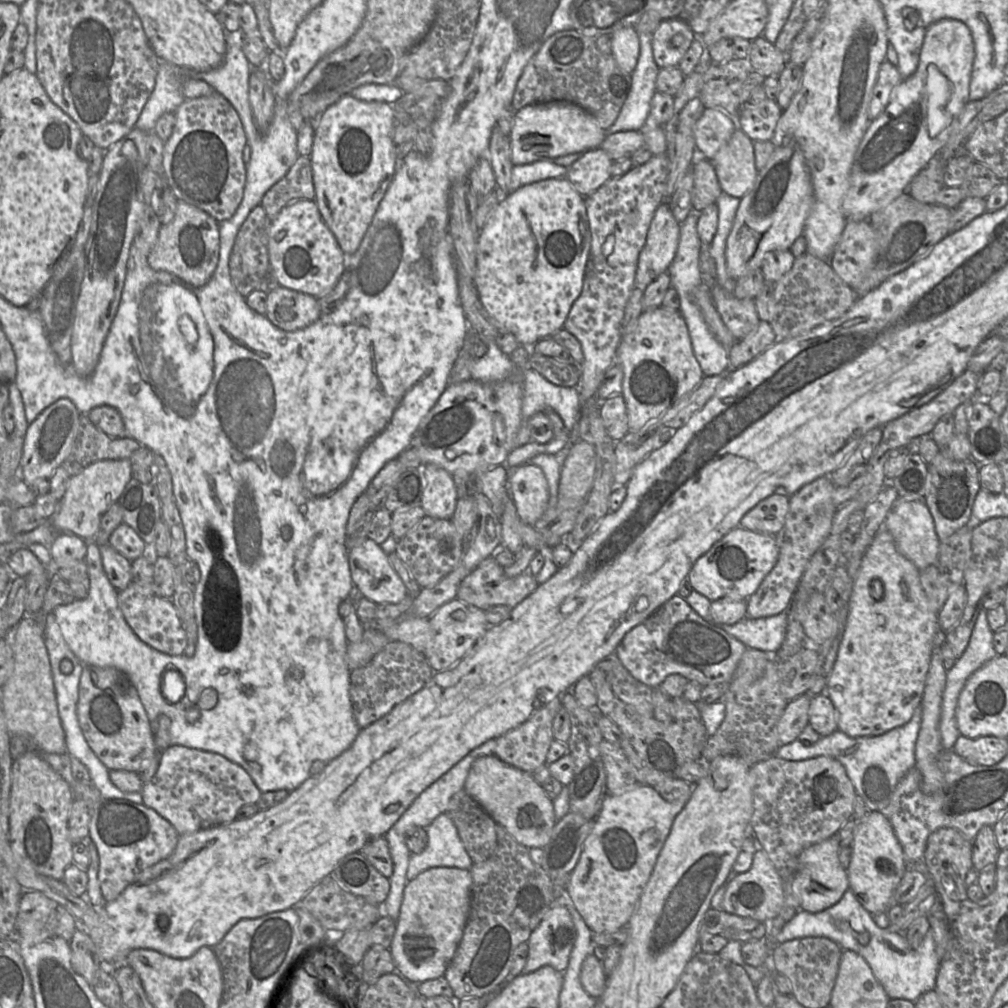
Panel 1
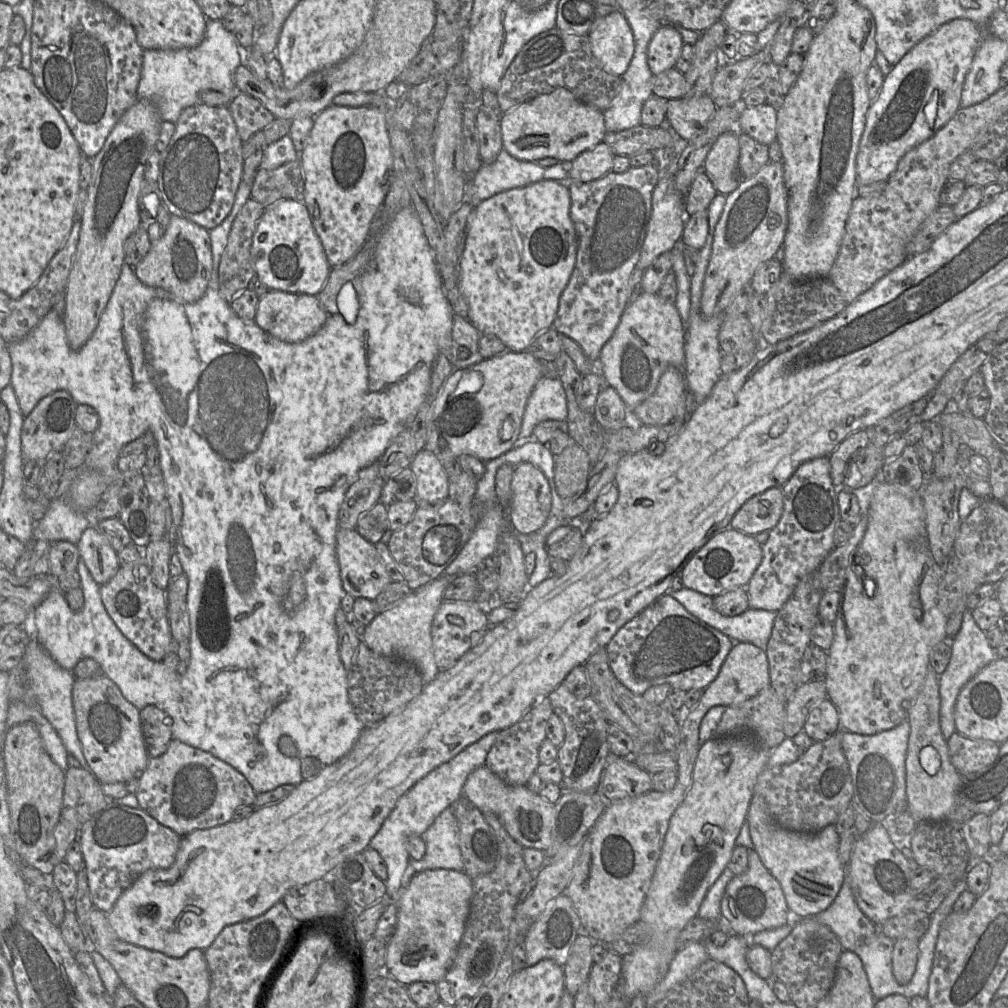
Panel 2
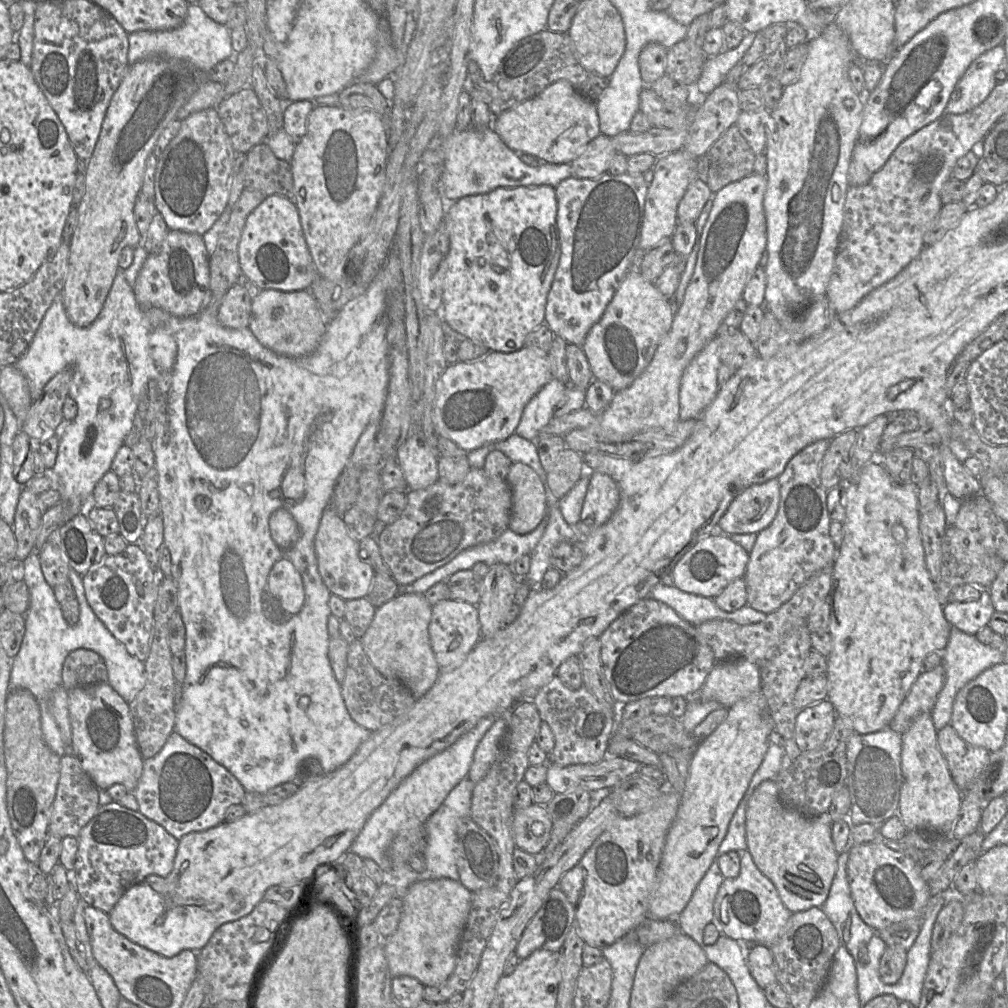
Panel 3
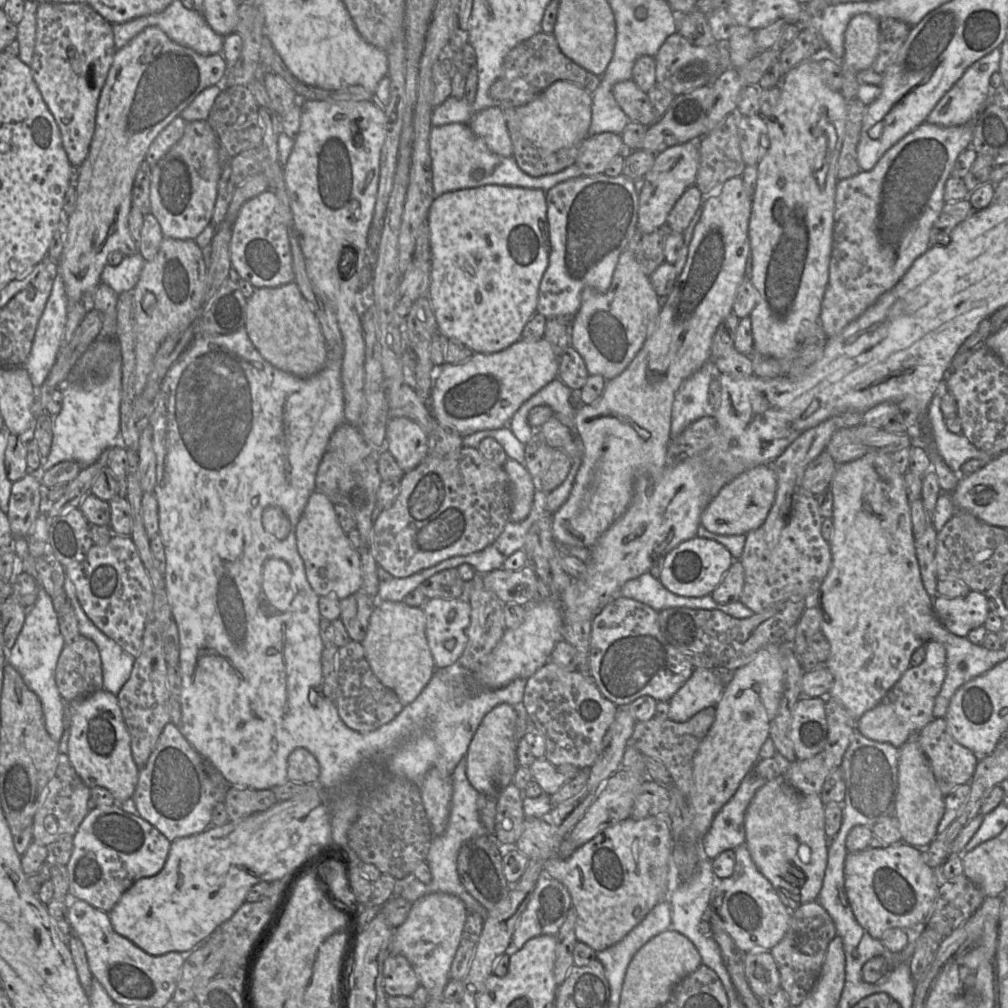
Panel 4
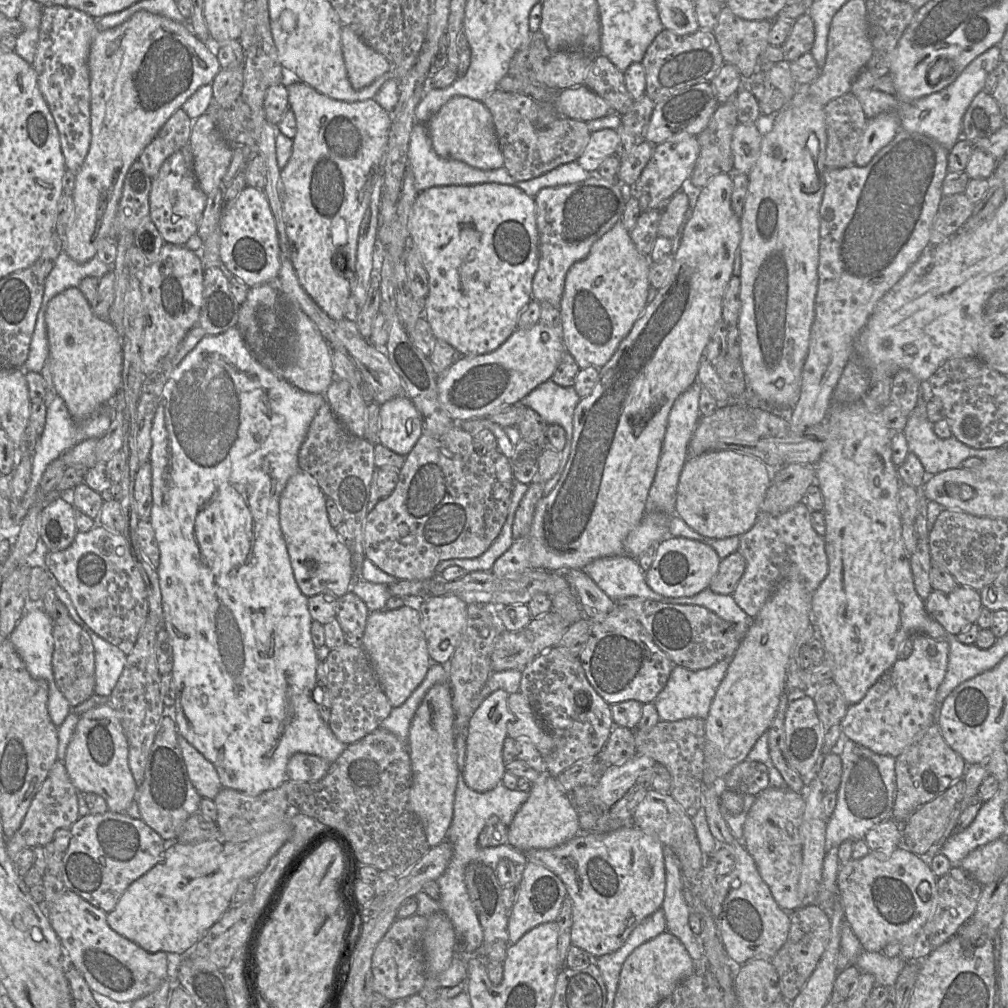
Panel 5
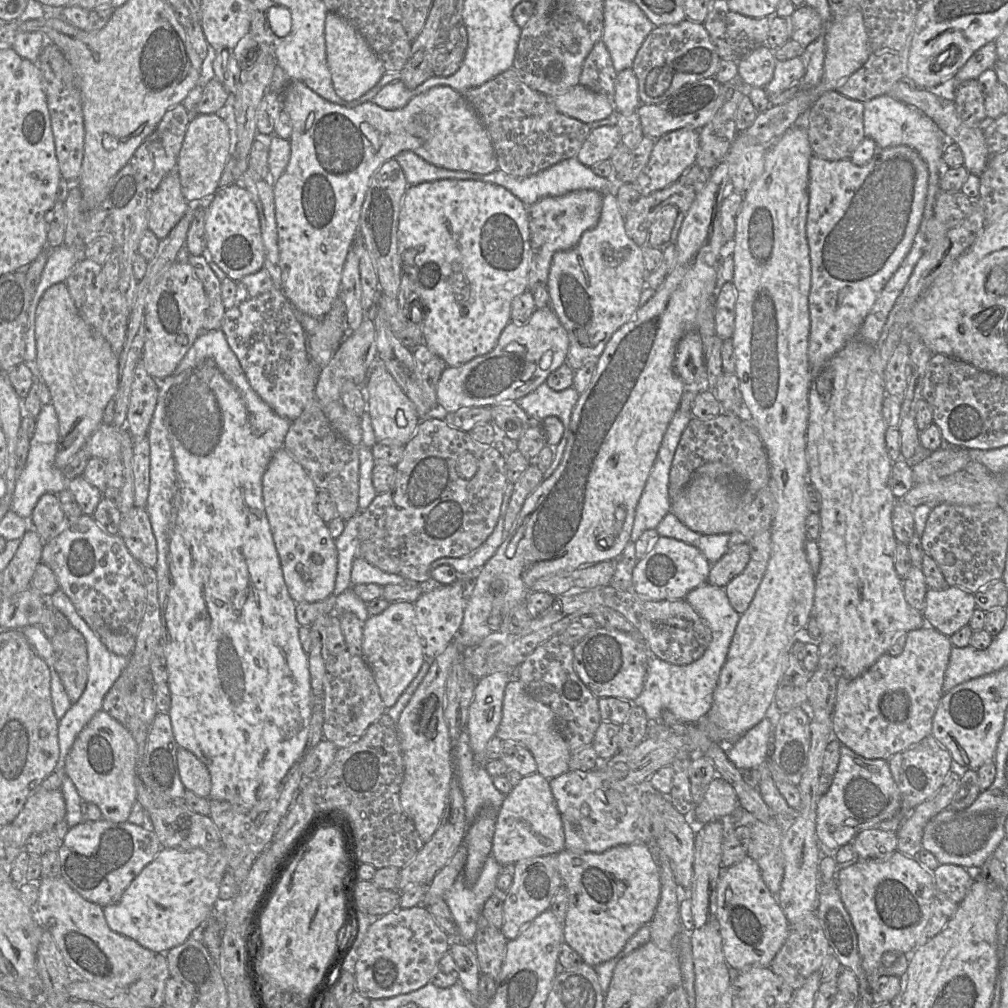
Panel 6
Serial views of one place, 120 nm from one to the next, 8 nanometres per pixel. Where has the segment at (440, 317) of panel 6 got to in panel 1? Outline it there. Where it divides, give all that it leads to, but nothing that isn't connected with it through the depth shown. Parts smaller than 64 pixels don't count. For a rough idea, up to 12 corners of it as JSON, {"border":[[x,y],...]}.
{"border":[[566,177],[479,231],[482,306],[532,347],[564,328],[591,233]]}

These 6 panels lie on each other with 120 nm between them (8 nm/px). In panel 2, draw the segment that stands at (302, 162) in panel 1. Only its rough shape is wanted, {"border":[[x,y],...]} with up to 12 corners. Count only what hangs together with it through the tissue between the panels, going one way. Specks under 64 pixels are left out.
{"border":[[299,157],[273,170],[258,169],[251,198],[265,208],[302,201]]}

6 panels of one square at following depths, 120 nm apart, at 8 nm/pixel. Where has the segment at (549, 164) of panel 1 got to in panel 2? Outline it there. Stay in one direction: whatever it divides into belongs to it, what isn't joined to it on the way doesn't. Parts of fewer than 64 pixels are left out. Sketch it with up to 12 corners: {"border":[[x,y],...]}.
{"border":[[504,148],[467,181],[464,203],[540,180],[569,186],[571,161],[541,167]]}

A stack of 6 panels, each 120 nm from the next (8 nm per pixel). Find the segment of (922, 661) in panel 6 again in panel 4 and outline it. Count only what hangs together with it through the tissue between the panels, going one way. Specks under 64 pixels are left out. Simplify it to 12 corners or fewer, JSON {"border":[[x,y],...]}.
{"border":[[924,646],[882,700],[857,721],[896,748],[933,718],[946,649]]}

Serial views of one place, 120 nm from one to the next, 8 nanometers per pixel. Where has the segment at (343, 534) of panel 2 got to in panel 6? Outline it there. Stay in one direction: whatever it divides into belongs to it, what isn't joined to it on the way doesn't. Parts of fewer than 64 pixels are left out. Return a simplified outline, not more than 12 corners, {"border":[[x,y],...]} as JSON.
{"border":[[283,447],[263,502],[294,602],[333,595],[335,539],[318,488]]}

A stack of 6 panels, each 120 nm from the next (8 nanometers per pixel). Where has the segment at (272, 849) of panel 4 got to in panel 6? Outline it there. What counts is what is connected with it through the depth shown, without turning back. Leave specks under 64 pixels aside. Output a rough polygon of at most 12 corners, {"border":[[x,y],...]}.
{"border":[[162,847],[103,907],[111,930],[155,953],[212,916],[227,865]]}

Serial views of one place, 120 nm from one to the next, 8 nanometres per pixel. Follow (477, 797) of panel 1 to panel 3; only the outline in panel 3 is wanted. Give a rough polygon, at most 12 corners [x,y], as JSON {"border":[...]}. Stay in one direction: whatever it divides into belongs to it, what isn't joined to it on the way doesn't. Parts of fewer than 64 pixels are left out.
{"border":[[533,803],[514,811],[517,848],[539,857],[552,820]]}

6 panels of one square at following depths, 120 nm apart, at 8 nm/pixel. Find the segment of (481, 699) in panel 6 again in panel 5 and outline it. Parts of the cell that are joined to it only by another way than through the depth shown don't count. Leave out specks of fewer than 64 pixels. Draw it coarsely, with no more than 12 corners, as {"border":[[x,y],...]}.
{"border":[[491,693],[466,730],[464,779],[486,792],[506,773],[508,696]]}

